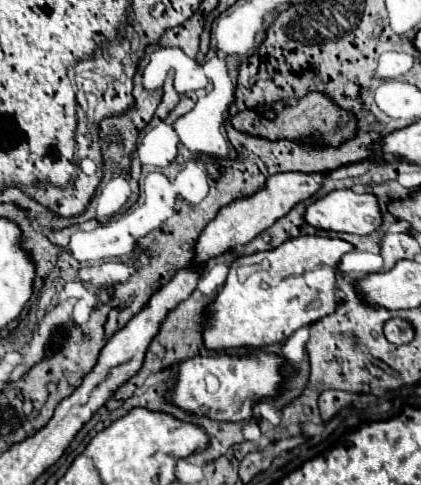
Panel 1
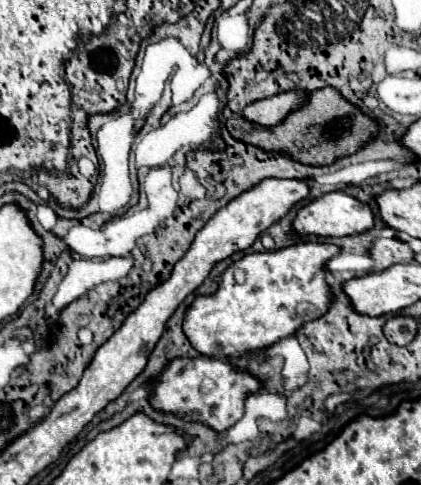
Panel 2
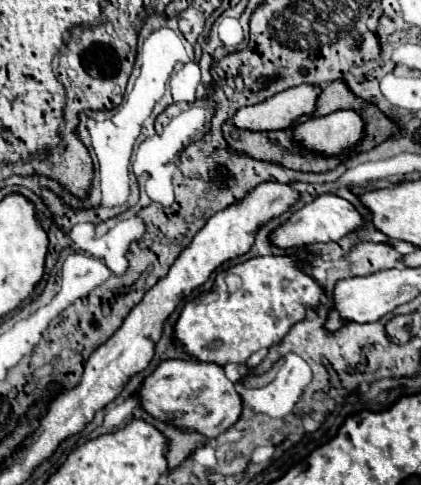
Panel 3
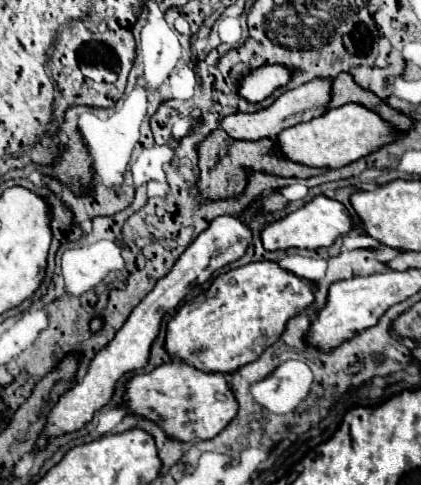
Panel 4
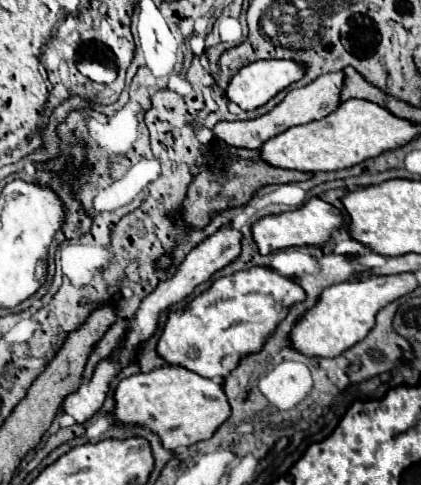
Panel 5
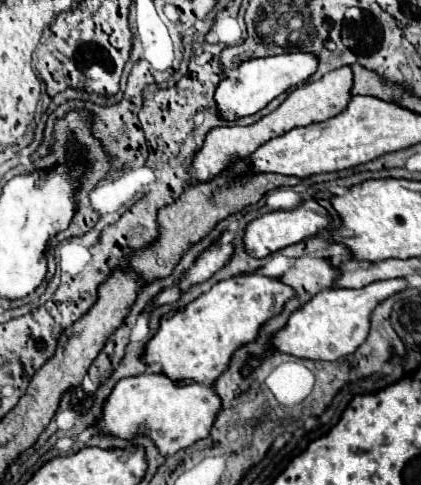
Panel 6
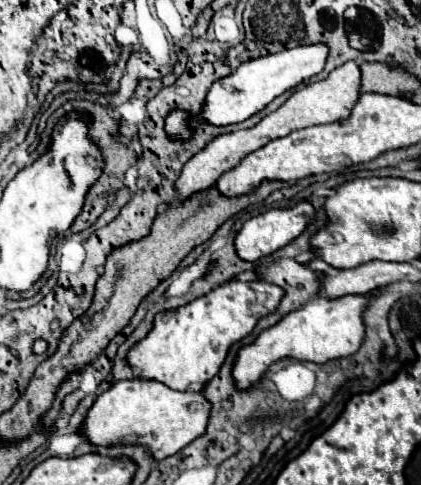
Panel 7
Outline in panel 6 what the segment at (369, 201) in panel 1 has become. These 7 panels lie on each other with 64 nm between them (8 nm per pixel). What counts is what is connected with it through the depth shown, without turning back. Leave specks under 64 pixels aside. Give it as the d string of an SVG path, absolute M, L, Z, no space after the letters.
M308 198L304 200L298 208L294 210L278 210L278 212L268 212L256 220L252 220L248 226L246 226L246 232L244 232L244 248L248 254L256 256L256 258L266 258L268 254L272 252L278 252L290 244L296 244L308 236L314 236L320 228L326 228L330 222L328 214L324 212L324 208L314 200L314 198Z

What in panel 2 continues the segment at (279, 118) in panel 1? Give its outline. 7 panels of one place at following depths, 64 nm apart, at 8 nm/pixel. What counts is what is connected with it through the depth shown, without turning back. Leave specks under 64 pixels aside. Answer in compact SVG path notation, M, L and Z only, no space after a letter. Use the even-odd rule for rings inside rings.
M336 88L314 90L310 94L310 102L300 110L290 112L288 118L278 126L262 128L238 116L238 118L226 120L226 128L234 140L240 140L244 144L256 144L256 148L268 148L268 152L284 152L284 156L296 156L296 160L304 160L304 164L312 164L312 166L324 166L324 164L332 164L332 160L340 160L340 156L352 156L360 148L364 148L368 140L374 140L376 136L376 120L372 120L370 116L364 116L360 108L344 100L344 96L336 92ZM342 116L352 118L350 132L342 132L334 140L328 140L332 122L336 122Z

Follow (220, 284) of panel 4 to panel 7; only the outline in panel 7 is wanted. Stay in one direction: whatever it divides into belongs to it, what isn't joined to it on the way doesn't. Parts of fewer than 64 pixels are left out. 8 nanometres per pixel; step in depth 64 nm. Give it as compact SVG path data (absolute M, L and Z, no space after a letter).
M224 282L222 286L210 290L206 296L200 296L182 308L156 314L152 330L128 350L126 362L134 372L138 372L138 378L142 380L160 380L162 384L174 390L196 392L218 374L228 348L234 342L248 336L254 324L258 322L258 318L274 312L282 296L284 296L284 290L268 282Z

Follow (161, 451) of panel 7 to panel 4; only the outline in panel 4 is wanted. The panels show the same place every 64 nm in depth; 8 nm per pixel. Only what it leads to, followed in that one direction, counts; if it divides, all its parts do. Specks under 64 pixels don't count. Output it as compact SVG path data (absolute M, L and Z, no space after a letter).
M172 360L150 374L136 374L124 384L124 406L130 414L148 420L162 420L164 432L176 440L210 440L236 416L236 400L224 374L204 374L186 362Z

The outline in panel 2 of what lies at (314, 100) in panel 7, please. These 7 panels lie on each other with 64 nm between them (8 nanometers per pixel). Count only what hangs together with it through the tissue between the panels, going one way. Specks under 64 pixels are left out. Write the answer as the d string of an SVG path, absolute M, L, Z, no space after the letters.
M282 92L280 96L248 104L248 108L242 110L242 116L248 116L248 120L256 120L256 124L264 124L264 128L268 128L268 124L280 124L280 120L284 120L284 116L304 100L304 96L308 96L308 92Z

